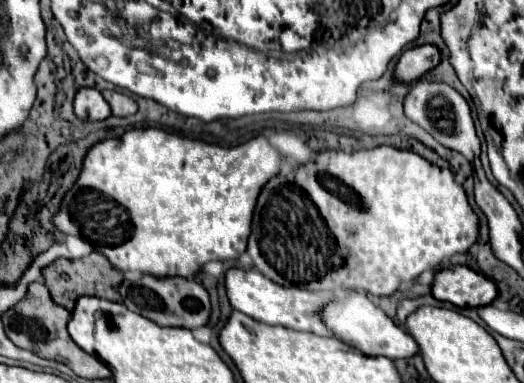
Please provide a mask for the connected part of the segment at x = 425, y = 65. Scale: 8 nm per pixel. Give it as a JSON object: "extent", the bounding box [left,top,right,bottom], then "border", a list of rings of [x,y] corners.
{"extent":[396,45,442,83],"border":[[[434,45],[412,47],[402,53],[396,65],[396,81],[402,81],[402,83],[418,81],[424,73],[434,69],[440,63],[440,59],[442,59],[440,49]]]}

